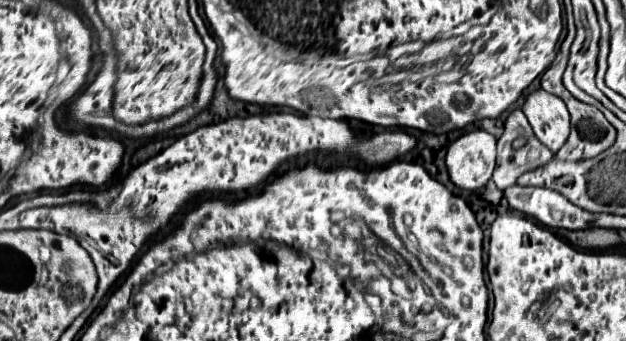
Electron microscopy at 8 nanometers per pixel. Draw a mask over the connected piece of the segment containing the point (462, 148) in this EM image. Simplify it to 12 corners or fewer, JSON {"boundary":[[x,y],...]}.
{"boundary":[[472,130],[448,146],[448,174],[482,188],[496,166],[496,138]]}

